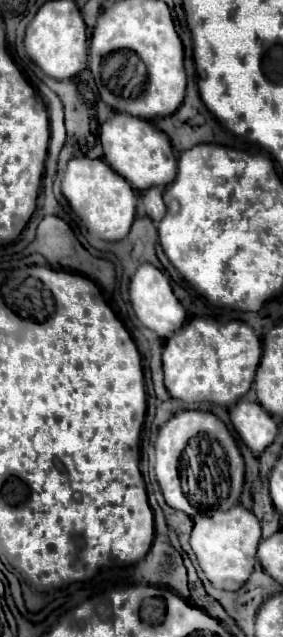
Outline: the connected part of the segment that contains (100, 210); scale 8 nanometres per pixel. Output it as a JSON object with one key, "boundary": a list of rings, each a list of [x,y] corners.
{"boundary":[[[91,158],[69,160],[65,176],[61,180],[61,192],[91,234],[109,242],[123,240],[129,234],[135,218],[135,192],[125,178],[117,176],[117,172],[113,172],[105,164],[105,160]]]}

